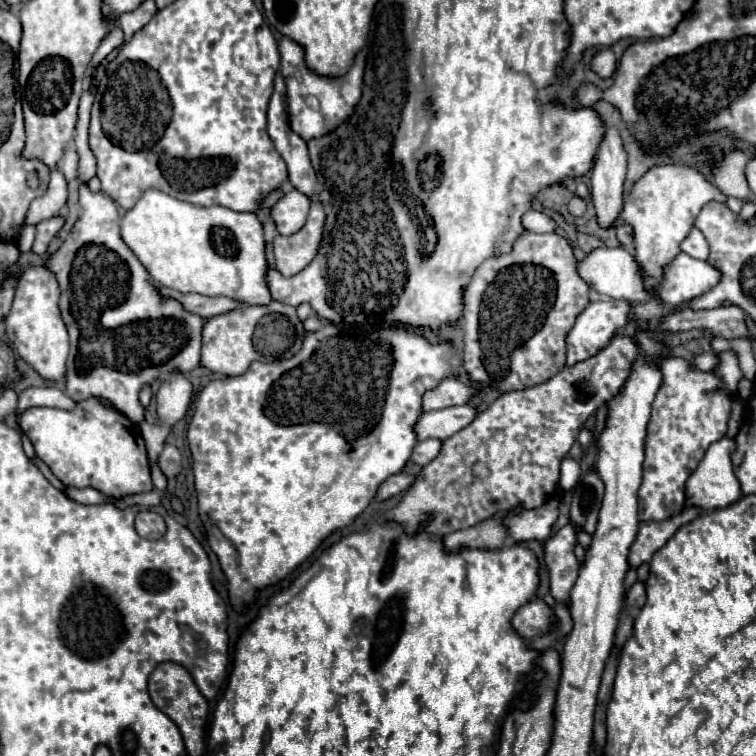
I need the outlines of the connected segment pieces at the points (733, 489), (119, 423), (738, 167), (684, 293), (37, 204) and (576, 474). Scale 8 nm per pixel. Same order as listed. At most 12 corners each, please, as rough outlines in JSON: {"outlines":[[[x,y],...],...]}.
{"outlines":[[[734,440],[708,448],[686,482],[686,506],[728,508],[742,496]],[[98,398],[16,416],[68,488],[154,490],[138,426]],[[728,152],[718,164],[714,184],[742,202],[750,190],[744,180],[748,154]],[[680,252],[666,270],[660,300],[686,304],[712,290],[722,272]],[[50,174],[48,190],[32,200],[24,224],[52,218],[66,204],[66,180]],[[572,458],[560,466],[558,488],[562,492],[576,486],[580,466]]]}

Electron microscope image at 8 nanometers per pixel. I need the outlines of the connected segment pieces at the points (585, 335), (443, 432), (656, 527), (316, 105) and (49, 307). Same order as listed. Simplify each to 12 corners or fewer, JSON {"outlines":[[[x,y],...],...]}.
{"outlines":[[[596,300],[566,336],[572,366],[604,348],[632,304]],[[468,404],[426,412],[418,440],[446,440],[476,416]],[[682,510],[666,522],[642,522],[630,548],[638,568],[700,510]],[[282,38],[280,74],[290,126],[304,140],[328,134],[362,94],[364,52],[342,78],[322,78]],[[44,266],[20,276],[6,334],[46,380],[66,374],[60,290]]]}

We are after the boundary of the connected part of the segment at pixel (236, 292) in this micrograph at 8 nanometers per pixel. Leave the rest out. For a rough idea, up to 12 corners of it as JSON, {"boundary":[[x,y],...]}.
{"boundary":[[146,190],[122,240],[182,294],[272,302],[254,212]]}

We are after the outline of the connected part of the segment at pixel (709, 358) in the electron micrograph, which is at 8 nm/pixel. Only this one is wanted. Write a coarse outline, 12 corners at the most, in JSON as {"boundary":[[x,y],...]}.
{"boundary":[[712,350],[694,356],[694,370],[710,372],[716,366],[716,352]]}

